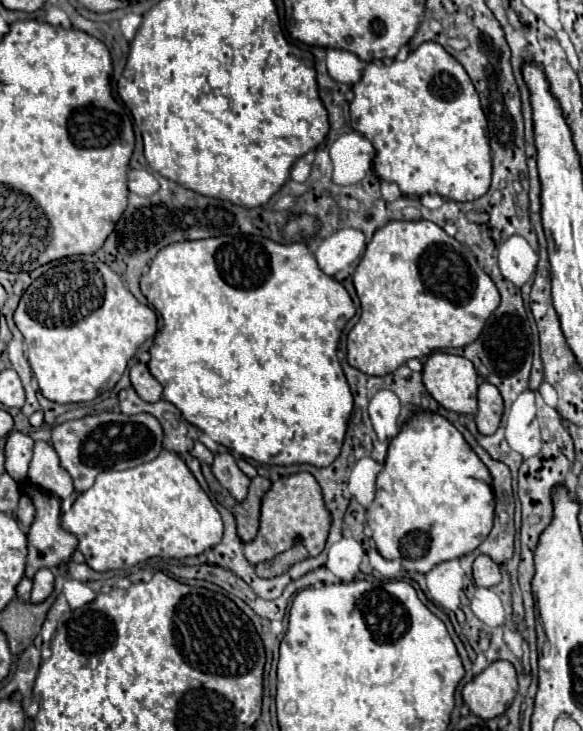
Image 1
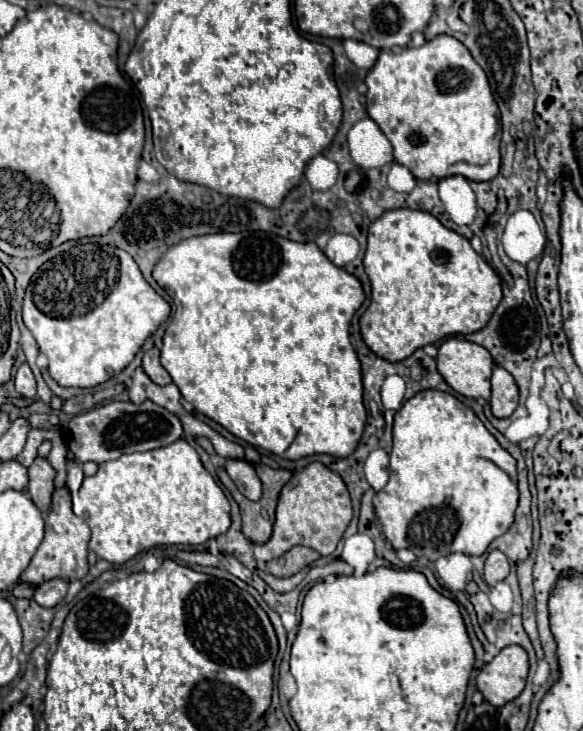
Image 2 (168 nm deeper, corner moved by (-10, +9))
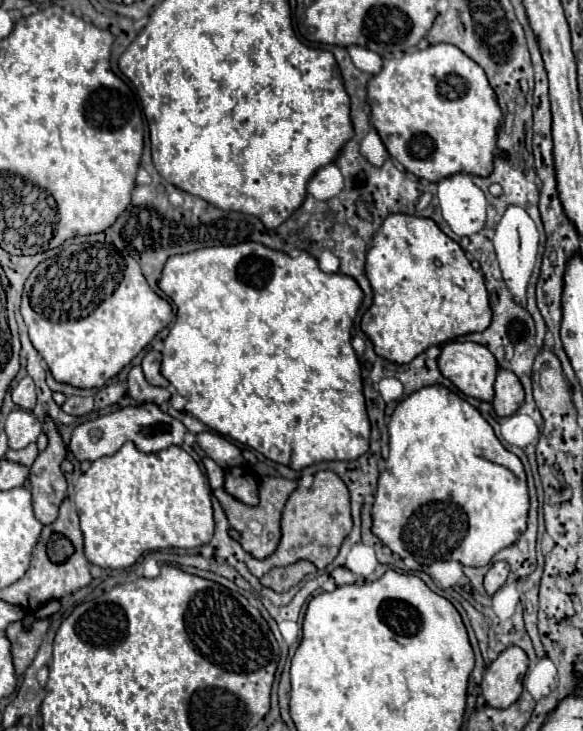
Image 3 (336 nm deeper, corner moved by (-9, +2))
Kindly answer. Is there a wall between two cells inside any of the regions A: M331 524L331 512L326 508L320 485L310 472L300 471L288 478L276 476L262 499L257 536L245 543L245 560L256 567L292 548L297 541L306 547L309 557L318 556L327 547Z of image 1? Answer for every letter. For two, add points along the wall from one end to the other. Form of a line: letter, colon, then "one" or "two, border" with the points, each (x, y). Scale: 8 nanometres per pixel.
A: one

